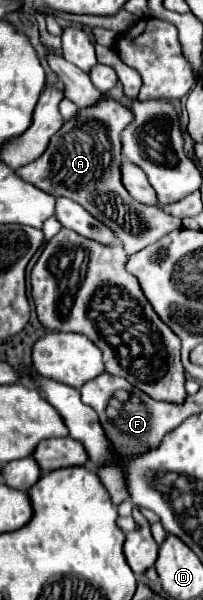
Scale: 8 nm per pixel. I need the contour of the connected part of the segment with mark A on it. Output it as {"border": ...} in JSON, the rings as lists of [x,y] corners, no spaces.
{"border":[[[102,95],[94,107],[78,109],[72,119],[64,121],[58,133],[52,135],[48,149],[34,163],[28,163],[16,171],[24,181],[34,183],[38,189],[54,197],[68,197],[82,205],[90,215],[106,223],[118,235],[118,241],[128,255],[138,253],[140,249],[162,239],[166,233],[182,227],[182,219],[134,201],[120,181],[120,131],[130,121],[132,113],[128,107],[110,95]]]}

